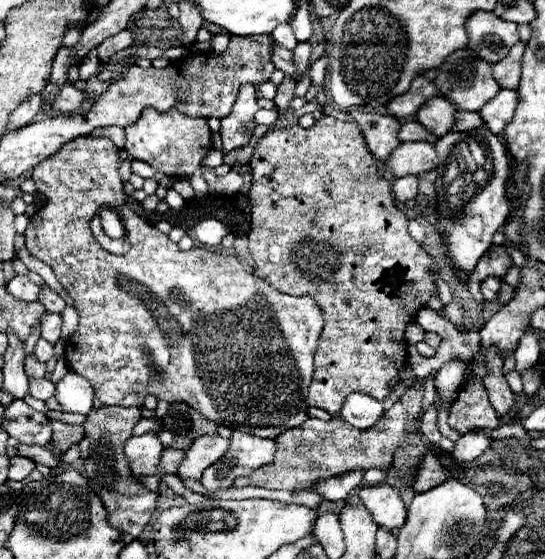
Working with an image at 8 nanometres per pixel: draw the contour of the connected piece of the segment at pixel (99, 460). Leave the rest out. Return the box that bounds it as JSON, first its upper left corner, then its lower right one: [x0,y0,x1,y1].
[82,405,158,539]

